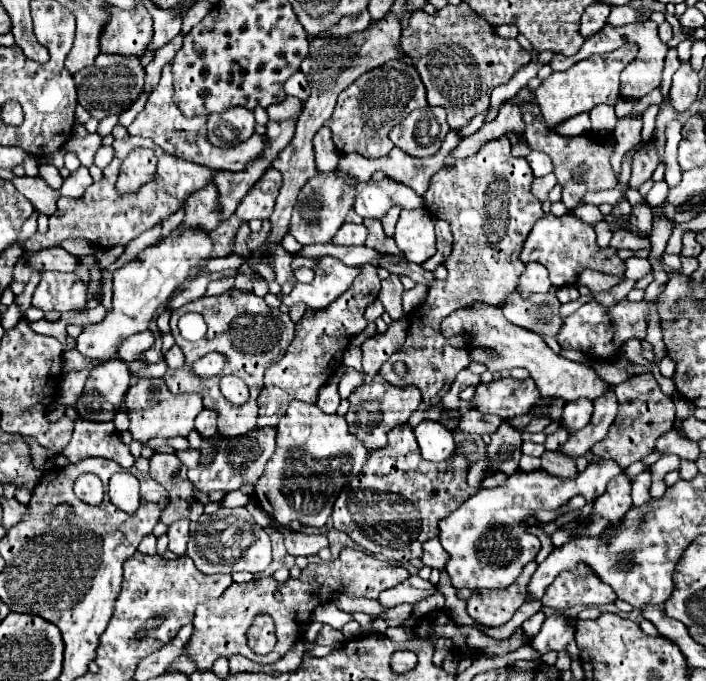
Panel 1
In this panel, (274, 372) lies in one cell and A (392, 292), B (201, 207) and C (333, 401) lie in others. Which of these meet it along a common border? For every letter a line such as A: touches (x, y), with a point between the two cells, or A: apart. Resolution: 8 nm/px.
A: touches (379, 289)
B: apart
C: touches (321, 387)

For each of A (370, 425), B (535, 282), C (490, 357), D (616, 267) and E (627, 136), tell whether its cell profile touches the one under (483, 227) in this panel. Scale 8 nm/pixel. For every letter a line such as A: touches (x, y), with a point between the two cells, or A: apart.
A: touches (404, 386)
B: touches (519, 275)
C: touches (464, 307)
D: touches (526, 238)
E: apart

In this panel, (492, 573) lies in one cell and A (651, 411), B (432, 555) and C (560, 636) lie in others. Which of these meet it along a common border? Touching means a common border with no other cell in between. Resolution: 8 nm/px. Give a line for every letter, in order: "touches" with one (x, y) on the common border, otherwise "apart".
A: touches (611, 460)
B: touches (444, 551)
C: apart

